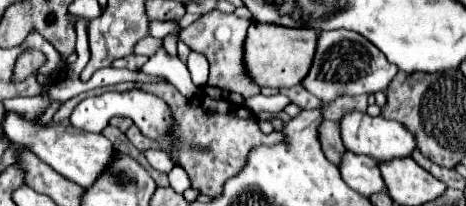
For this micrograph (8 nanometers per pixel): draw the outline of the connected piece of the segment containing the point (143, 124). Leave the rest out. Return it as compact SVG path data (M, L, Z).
M132 89L132 91L124 91L124 93L108 91L108 93L102 93L102 95L86 97L72 111L70 125L78 127L82 131L88 131L88 133L102 133L108 127L108 121L112 117L130 117L140 129L142 135L146 135L152 141L158 141L162 151L166 151L166 155L174 161L174 155L178 151L176 147L172 147L172 145L178 145L178 137L172 137L172 131L176 131L176 121L174 121L172 111L168 109L168 103L164 103L164 99L160 99L152 93L140 91L140 89Z

